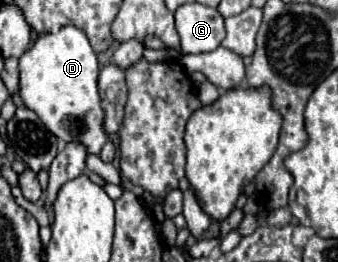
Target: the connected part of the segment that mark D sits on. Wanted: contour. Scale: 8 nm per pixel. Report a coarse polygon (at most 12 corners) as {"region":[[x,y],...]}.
{"region":[[76,26],[20,56],[20,98],[64,142],[108,136],[98,58]]}

